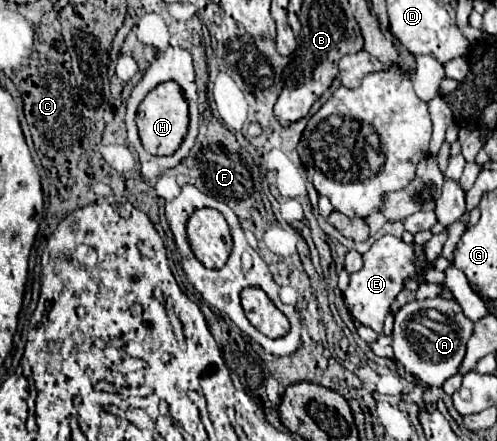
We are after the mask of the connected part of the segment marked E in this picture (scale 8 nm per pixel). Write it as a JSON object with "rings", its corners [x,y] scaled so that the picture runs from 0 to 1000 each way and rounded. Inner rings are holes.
{"rings":[[[767,535],[751,549],[751,558],[730,576],[730,608],[714,621],[706,621],[706,639],[698,658],[690,662],[698,698],[706,717],[726,730],[730,739],[742,739],[759,757],[771,753],[771,726],[783,712],[787,685],[799,676],[799,667],[811,658],[811,635],[827,630],[835,621],[835,576],[831,558],[815,553],[811,544],[795,535]]]}

